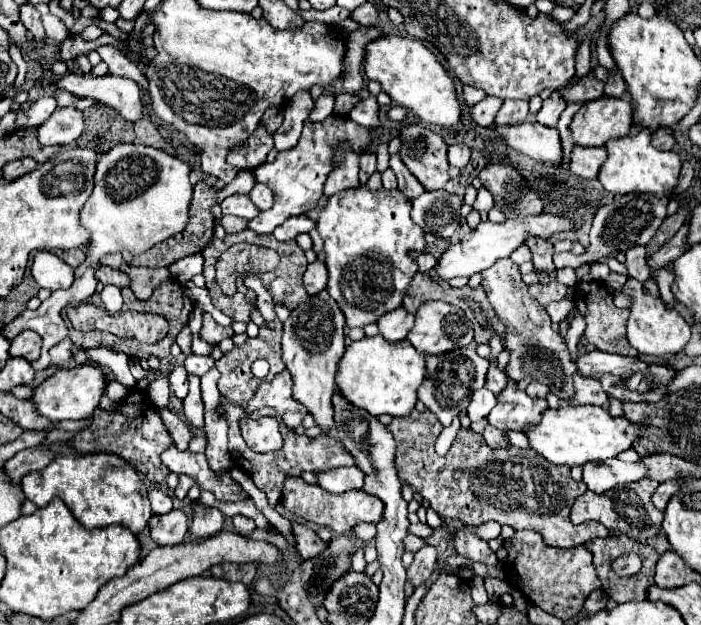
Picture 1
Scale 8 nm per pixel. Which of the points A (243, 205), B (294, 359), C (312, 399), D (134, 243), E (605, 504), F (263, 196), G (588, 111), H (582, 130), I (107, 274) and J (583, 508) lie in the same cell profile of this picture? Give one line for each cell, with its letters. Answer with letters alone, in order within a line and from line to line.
A
B C
D
E J
F
G H
I

